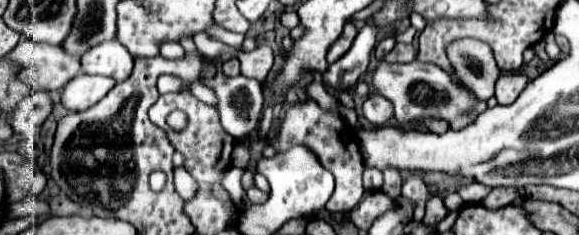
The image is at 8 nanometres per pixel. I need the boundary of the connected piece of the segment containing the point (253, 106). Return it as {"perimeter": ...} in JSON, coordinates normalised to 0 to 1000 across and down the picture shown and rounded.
{"perimeter":[[[349,238],[349,311],[345,311],[345,345],[363,370],[377,413],[377,498],[380,498],[380,532],[383,549],[401,574],[404,591],[418,600],[425,583],[432,583],[446,540],[449,540],[449,506],[453,506],[453,447],[456,447],[456,396],[453,396],[453,362],[442,336],[428,336],[415,315],[409,328],[397,332],[394,362],[394,328],[387,319],[383,268],[359,251]]]}

